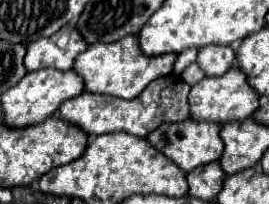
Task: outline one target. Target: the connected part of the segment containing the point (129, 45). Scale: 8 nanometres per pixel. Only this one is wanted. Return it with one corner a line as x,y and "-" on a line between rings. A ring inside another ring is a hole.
129,35
115,43
93,43
89,45
73,63
73,71
83,77
85,91
89,93
103,93
121,99
137,97
153,79
165,77
171,73
175,55
157,55
145,57
139,49
137,35

